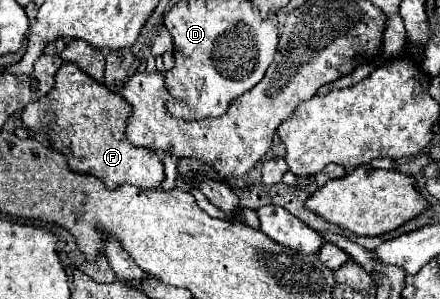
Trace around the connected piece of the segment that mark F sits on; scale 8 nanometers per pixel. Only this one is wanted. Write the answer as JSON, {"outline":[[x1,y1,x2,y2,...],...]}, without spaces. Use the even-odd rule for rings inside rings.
{"outline":[[63,63,55,75,55,87,43,99,31,103,23,111,23,125,31,135,65,155,69,167,77,173,87,173,103,179,109,189,131,183,141,191,157,189,165,181,163,163,151,149,135,147,125,137,127,121,131,119,129,103,109,91,103,83,83,73,75,63]]}

